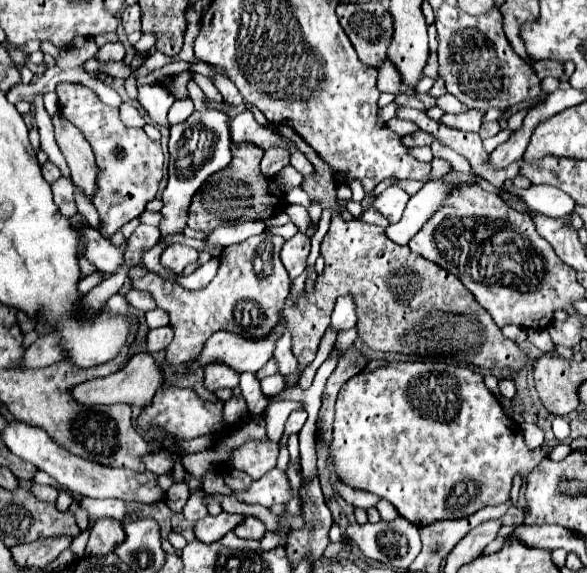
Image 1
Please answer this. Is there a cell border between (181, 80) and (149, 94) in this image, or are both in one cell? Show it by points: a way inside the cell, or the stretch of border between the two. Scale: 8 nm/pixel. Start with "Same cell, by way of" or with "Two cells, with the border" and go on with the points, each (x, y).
Two cells, with the border (157, 84), (168, 89), (168, 91), (172, 93), (172, 95), (174, 96), (175, 100)

